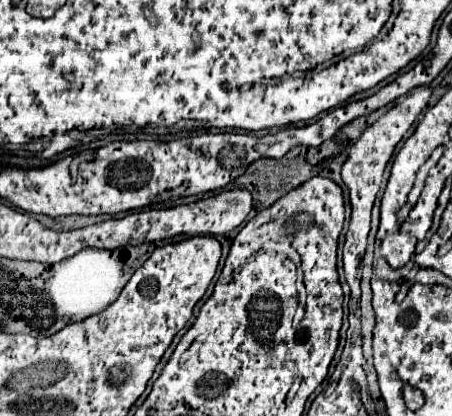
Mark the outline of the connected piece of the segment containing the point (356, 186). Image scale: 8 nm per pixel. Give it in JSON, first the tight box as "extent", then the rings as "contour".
{"extent":[342,86,434,222],"contour":[[[418,86],[412,92],[408,92],[406,96],[398,98],[396,104],[384,116],[380,116],[374,124],[366,126],[362,130],[360,138],[352,144],[350,156],[342,166],[342,180],[350,190],[350,204],[352,204],[350,222],[370,222],[370,210],[372,210],[374,198],[380,190],[384,168],[386,168],[388,160],[392,158],[396,144],[404,138],[404,134],[408,132],[408,128],[412,126],[416,116],[428,108],[428,100],[430,100],[432,92],[434,92],[432,86]]]}

